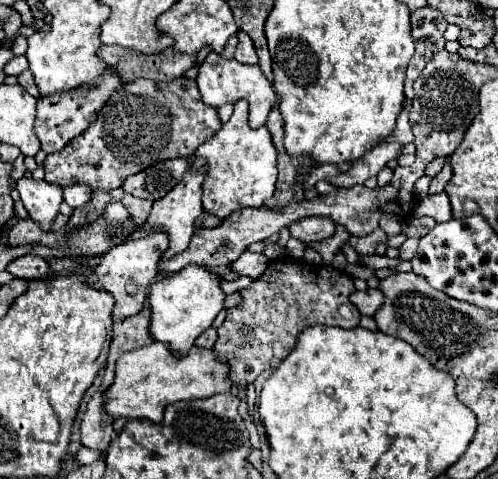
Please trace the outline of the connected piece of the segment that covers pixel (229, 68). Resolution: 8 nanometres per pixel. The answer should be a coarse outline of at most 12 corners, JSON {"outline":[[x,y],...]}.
{"outline":[[208,53],[196,77],[212,107],[246,99],[250,127],[266,123],[276,95],[258,65]]}

